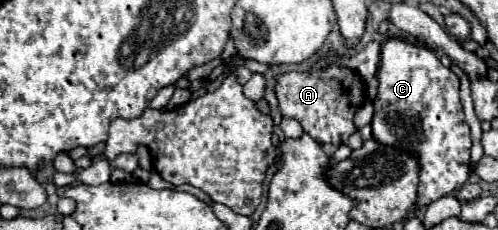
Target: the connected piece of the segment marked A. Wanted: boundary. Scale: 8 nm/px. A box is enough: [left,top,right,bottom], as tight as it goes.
[274,50,366,146]

